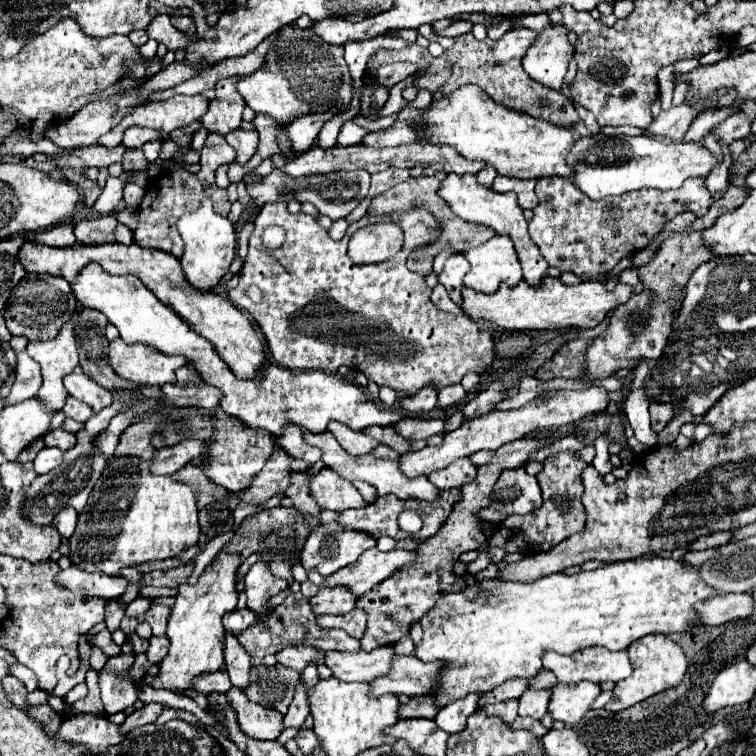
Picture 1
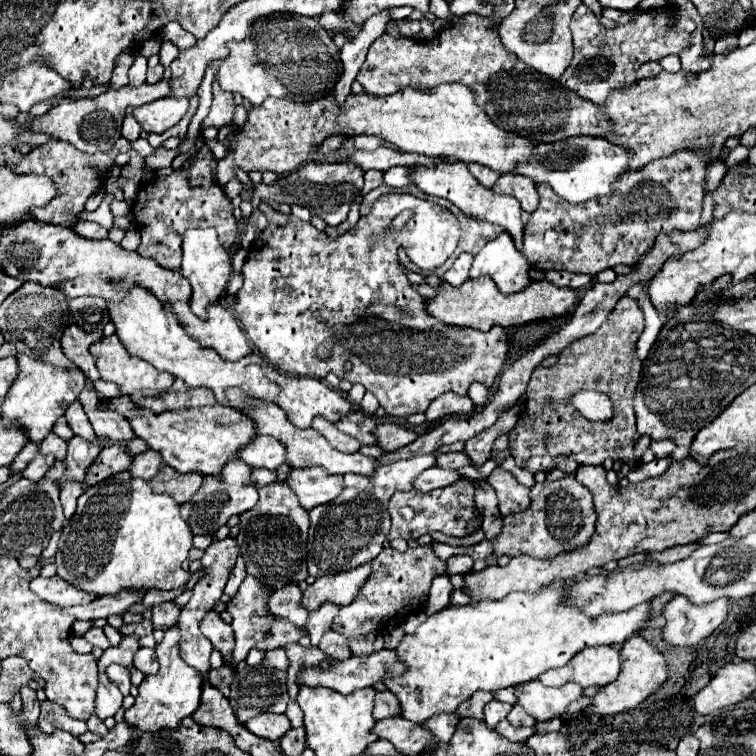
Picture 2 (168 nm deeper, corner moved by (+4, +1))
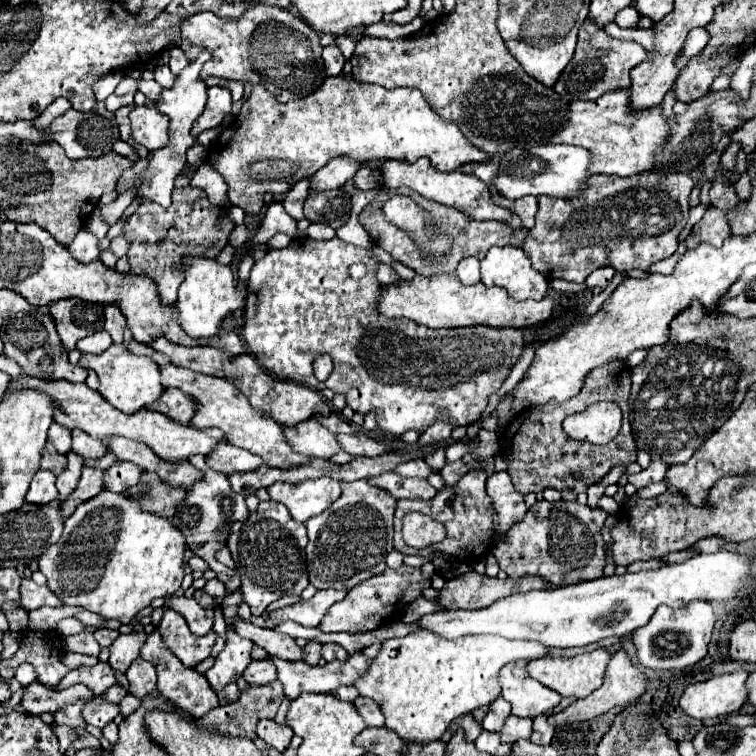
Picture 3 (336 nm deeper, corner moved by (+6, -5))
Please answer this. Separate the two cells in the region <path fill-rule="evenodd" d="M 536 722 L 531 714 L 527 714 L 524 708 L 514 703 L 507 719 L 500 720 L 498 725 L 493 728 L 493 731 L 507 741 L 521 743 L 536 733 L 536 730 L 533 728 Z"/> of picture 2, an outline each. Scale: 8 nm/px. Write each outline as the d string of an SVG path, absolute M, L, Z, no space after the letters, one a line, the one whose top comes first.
M517 703L512 705L510 713L507 716L507 721L515 727L533 727L537 722L531 714L527 714L524 708L521 708Z
M507 719L500 720L498 725L493 728L493 731L499 734L499 736L502 736L505 740L513 743L525 742L525 740L528 740L530 736L536 733L533 727L512 726L512 723L508 722Z

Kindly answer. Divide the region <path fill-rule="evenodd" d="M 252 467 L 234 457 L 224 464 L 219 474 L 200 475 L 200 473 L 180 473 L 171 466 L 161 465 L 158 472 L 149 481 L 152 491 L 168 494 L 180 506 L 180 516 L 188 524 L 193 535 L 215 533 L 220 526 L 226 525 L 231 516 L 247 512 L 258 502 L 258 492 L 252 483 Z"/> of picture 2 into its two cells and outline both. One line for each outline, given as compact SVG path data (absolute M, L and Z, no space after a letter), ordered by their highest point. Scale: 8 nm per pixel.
M234 457L224 464L219 474L203 475L198 492L192 496L189 502L183 502L180 506L180 516L188 524L193 535L215 533L220 526L226 525L231 516L247 512L258 502L258 492L252 483L252 467Z
M161 465L158 472L149 481L152 491L158 494L168 494L177 504L189 502L198 492L203 475L196 472L187 474L172 469L171 466Z

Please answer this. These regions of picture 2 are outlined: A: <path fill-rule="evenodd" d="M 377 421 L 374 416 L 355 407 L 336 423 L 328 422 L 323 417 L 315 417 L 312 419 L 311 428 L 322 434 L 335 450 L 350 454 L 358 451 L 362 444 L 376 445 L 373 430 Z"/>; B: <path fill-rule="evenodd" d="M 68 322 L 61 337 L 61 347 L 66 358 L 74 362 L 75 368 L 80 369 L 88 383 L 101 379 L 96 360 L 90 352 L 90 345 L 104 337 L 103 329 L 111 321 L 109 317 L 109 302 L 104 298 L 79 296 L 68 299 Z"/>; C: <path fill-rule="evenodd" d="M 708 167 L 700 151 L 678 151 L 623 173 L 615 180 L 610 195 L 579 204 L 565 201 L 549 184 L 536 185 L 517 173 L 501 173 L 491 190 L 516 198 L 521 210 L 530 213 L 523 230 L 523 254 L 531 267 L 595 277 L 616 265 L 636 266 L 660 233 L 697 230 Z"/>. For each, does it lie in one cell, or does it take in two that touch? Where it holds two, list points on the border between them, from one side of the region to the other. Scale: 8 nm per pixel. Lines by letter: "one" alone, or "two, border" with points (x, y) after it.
A: two, border (335, 423), (338, 429), (351, 435), (360, 445)
B: one
C: two, border (537, 185), (538, 203), (530, 213)

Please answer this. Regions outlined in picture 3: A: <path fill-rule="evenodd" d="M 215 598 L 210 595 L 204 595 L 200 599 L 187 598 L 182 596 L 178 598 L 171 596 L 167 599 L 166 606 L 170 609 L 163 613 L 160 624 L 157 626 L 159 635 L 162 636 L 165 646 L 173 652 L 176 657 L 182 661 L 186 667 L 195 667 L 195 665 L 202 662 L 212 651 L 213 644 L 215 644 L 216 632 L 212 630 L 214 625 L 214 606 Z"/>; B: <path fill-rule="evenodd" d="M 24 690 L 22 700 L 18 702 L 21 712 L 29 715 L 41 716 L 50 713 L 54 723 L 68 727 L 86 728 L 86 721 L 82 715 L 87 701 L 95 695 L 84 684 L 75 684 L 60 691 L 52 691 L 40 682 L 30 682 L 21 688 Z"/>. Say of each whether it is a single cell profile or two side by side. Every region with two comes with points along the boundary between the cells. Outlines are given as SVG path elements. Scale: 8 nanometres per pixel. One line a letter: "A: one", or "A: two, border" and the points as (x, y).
A: two, border (170, 609), (174, 609), (182, 616), (196, 636), (212, 631)
B: two, border (87, 700), (80, 696), (75, 700), (70, 700), (60, 705), (53, 712), (54, 714)

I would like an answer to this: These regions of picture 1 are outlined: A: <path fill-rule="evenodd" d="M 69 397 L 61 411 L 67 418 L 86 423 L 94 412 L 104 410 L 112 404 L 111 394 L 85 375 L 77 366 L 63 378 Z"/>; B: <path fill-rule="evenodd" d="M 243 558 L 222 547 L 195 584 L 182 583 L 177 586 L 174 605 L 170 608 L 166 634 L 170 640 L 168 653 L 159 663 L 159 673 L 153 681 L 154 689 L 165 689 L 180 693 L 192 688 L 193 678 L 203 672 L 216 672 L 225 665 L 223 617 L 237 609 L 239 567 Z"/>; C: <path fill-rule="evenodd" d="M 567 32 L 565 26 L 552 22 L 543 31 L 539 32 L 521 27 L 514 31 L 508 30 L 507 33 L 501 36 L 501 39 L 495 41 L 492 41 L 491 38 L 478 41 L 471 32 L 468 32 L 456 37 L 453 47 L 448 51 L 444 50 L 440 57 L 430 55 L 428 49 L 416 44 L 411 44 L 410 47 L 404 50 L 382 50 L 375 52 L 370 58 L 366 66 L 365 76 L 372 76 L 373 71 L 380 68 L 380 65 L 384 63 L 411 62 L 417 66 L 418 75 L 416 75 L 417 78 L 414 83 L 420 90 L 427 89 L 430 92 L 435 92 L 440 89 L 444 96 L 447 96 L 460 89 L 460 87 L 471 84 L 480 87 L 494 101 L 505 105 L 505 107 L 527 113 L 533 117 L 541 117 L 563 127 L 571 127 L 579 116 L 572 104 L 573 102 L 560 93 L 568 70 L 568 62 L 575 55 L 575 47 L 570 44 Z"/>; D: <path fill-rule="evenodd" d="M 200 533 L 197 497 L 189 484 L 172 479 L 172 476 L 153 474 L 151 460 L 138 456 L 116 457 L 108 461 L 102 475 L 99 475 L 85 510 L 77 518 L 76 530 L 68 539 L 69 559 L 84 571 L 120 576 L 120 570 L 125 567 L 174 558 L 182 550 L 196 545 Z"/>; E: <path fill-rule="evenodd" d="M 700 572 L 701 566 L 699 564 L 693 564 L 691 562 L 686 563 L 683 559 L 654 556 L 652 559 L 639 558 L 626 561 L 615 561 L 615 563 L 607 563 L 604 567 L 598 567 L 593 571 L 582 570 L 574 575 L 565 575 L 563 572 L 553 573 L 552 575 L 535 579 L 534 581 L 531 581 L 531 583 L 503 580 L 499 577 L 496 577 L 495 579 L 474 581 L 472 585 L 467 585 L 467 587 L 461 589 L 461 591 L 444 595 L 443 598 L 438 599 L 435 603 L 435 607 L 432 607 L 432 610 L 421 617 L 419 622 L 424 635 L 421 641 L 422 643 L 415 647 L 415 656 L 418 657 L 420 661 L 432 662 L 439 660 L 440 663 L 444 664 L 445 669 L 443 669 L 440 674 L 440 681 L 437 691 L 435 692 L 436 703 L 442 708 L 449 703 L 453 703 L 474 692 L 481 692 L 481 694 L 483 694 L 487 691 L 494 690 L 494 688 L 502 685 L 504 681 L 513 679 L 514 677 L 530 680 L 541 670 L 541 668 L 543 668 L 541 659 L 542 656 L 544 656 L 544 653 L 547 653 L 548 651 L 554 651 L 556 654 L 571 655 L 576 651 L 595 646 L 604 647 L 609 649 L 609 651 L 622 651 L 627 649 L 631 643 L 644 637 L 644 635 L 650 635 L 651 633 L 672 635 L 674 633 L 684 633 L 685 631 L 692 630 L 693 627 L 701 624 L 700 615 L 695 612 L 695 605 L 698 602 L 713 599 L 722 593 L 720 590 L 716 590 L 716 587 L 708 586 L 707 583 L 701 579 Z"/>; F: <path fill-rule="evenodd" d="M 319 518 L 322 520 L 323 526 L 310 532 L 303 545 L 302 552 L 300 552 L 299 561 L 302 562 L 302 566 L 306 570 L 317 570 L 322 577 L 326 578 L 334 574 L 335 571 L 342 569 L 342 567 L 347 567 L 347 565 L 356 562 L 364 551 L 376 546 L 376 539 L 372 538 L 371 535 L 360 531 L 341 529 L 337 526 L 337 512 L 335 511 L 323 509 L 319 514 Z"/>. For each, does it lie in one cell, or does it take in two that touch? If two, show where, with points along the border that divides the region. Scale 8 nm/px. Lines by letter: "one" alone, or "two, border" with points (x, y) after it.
A: two, border (69, 396), (85, 402), (94, 411)
B: one
C: two, border (537, 32), (531, 46), (523, 54), (521, 59), (522, 68), (535, 81), (559, 91)
D: one
E: one
F: one

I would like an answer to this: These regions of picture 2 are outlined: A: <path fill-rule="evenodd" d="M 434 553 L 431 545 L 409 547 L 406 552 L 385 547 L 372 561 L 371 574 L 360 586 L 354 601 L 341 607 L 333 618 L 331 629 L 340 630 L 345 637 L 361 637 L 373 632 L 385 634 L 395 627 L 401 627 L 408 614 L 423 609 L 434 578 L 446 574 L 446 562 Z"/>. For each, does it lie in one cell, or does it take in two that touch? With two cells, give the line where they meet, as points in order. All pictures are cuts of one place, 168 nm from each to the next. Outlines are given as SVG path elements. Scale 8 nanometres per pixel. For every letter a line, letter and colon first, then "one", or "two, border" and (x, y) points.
A: one

